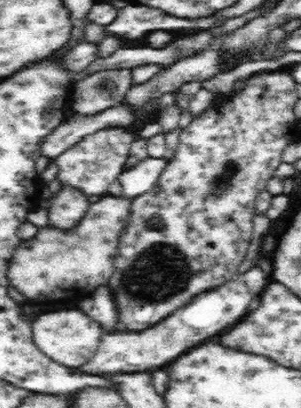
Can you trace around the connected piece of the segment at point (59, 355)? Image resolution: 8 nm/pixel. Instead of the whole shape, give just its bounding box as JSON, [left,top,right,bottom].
[30,307,104,369]

